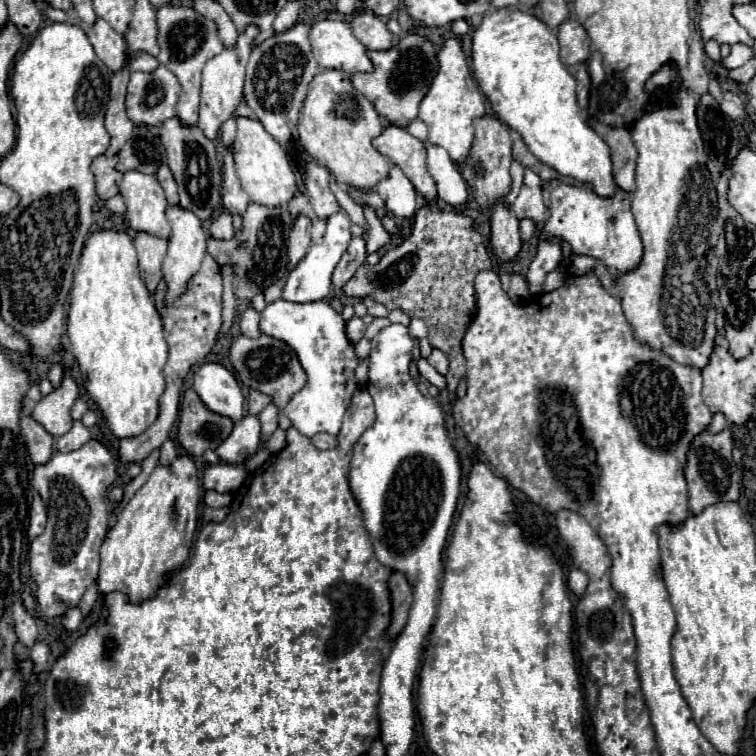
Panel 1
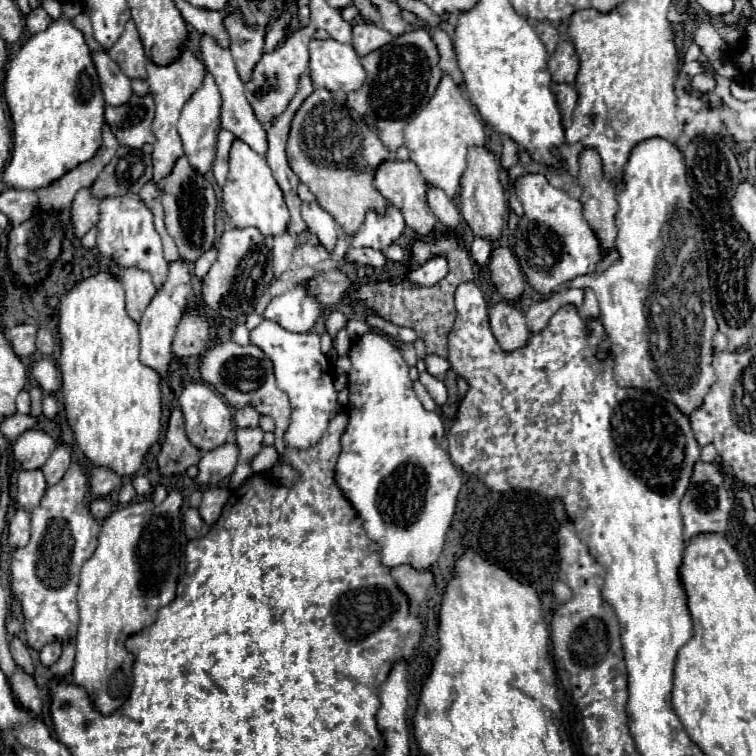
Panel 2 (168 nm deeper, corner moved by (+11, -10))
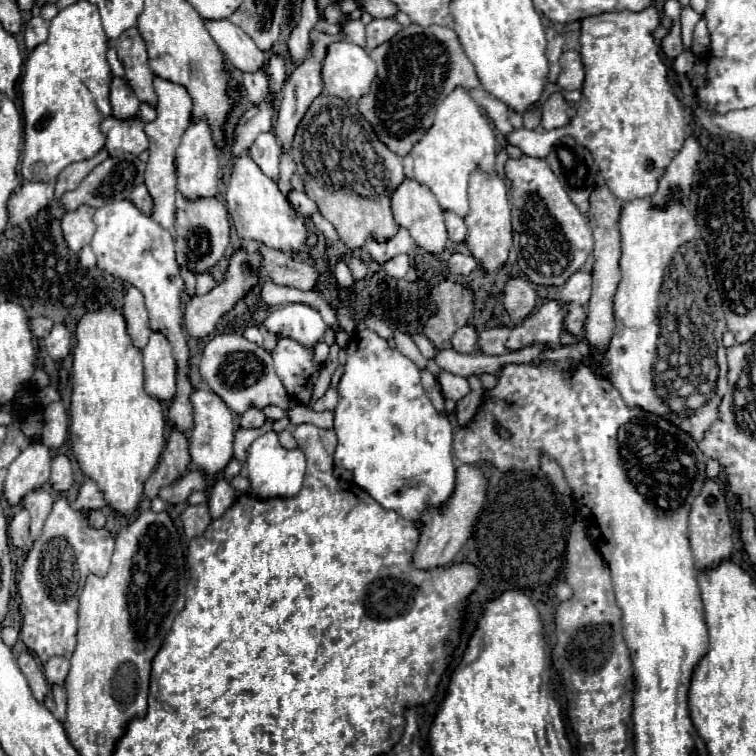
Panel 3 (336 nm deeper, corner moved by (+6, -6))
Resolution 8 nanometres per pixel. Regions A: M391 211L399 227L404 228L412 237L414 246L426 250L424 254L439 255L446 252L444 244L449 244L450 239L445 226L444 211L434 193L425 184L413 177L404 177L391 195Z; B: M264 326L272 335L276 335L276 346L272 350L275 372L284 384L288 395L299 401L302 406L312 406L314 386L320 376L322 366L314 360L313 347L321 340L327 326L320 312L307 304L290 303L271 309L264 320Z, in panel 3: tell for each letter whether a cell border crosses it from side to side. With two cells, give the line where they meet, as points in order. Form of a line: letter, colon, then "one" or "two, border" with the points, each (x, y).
A: one
B: two, border (276, 335), (288, 335), (312, 348)

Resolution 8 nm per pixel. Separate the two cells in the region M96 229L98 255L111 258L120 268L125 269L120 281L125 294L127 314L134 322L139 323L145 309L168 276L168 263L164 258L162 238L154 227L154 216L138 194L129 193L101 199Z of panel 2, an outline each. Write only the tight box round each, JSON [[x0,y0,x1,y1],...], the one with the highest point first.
[[96,194,168,291],[120,267,157,323]]

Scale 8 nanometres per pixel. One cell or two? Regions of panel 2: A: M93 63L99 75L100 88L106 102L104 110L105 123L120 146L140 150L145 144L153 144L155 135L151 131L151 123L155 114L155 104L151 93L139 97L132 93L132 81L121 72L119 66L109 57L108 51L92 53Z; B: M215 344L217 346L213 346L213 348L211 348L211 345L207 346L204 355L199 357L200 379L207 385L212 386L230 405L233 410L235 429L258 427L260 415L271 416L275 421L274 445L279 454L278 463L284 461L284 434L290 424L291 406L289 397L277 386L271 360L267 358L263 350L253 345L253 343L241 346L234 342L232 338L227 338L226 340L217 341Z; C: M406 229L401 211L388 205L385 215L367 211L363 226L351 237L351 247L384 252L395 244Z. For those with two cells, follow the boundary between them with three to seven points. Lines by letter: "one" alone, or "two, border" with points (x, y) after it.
A: two, border (132, 93), (125, 103), (117, 106), (106, 105)
B: two, border (233, 410), (245, 405), (251, 405), (260, 414)
C: one

